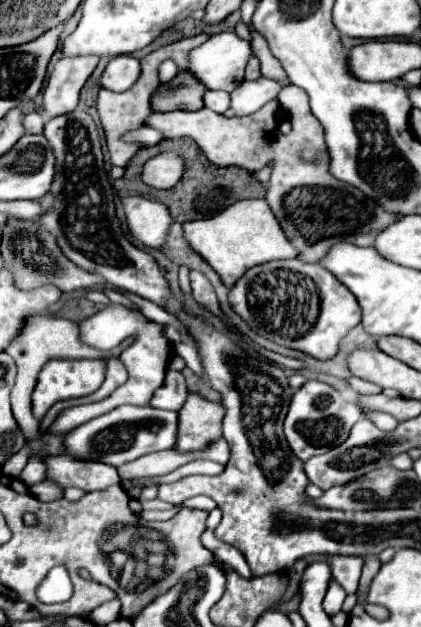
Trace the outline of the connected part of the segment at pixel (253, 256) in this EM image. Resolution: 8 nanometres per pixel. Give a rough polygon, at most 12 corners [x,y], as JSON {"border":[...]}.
{"border":[[264,200],[184,222],[188,246],[228,288],[296,256]]}

